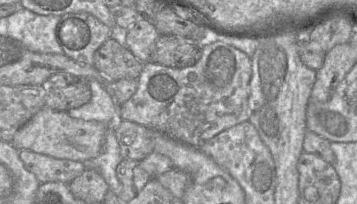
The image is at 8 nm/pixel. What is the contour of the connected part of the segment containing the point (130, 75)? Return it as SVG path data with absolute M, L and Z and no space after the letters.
M110 37L95 51L93 66L111 81L137 80L143 63L126 46Z

